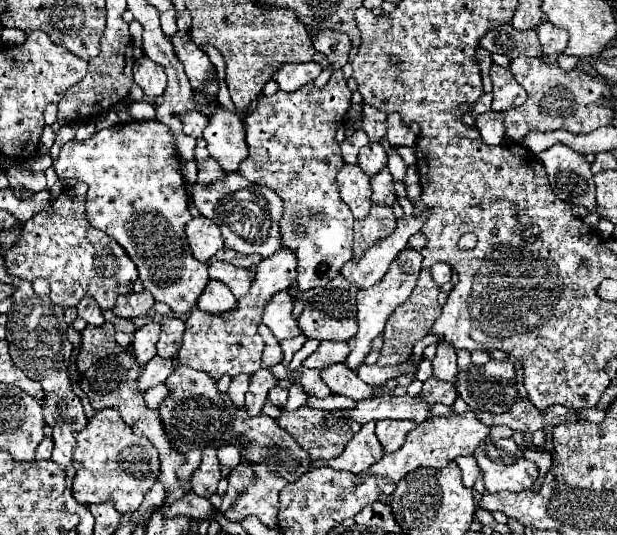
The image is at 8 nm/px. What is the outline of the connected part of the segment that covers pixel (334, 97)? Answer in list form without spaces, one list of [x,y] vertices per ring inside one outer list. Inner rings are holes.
[[[333,70],[329,82],[323,88],[317,88],[313,82],[305,84],[301,90],[283,92],[275,96],[261,96],[255,110],[245,116],[245,132],[249,156],[241,162],[239,172],[255,184],[267,186],[279,194],[283,200],[283,218],[281,218],[281,244],[297,256],[297,288],[301,292],[325,286],[333,280],[345,262],[353,258],[353,214],[349,206],[341,200],[337,188],[337,172],[343,168],[341,148],[335,142],[337,124],[343,122],[351,106],[351,90],[343,76],[343,70]]]

